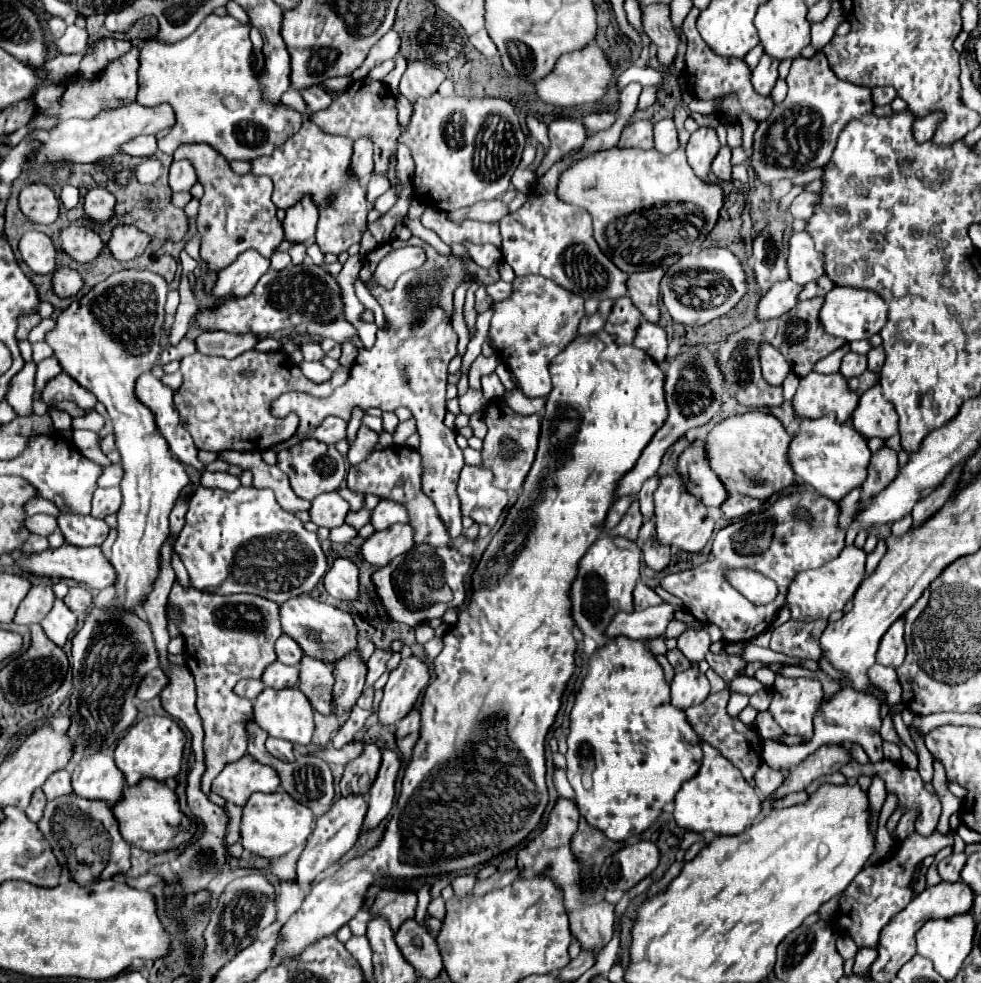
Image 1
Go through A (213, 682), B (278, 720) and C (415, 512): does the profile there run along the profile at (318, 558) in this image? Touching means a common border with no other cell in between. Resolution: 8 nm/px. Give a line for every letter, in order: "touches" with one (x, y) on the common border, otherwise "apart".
A: touches (235, 593)
B: apart
C: apart

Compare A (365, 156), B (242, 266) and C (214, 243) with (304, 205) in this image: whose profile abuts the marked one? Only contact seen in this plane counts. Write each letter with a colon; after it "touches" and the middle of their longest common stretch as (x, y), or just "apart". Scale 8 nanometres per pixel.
A: apart
B: apart
C: touches (282, 230)

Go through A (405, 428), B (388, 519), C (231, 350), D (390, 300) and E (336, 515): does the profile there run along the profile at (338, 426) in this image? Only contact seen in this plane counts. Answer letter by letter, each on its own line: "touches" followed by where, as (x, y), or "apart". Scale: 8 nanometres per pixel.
A: apart
B: apart
C: apart
D: touches (325, 418)
E: apart

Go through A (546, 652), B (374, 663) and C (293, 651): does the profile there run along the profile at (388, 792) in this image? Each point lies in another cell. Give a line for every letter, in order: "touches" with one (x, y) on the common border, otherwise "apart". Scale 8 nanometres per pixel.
A: touches (394, 803)
B: apart
C: apart

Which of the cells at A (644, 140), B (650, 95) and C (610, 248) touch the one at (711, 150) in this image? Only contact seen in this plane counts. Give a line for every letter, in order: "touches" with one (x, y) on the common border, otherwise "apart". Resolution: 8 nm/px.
A: apart
B: apart
C: touches (689, 164)

